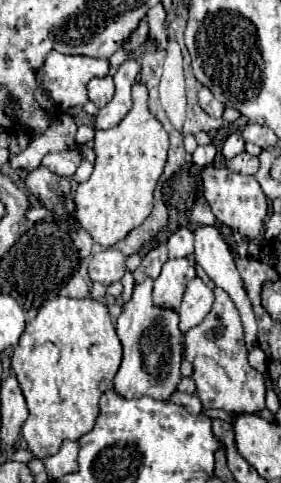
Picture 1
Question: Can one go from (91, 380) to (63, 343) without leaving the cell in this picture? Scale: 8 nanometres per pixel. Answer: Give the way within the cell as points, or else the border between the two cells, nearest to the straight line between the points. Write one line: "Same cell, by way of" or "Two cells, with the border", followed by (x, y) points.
Same cell, by way of (85, 363), (71, 361)

